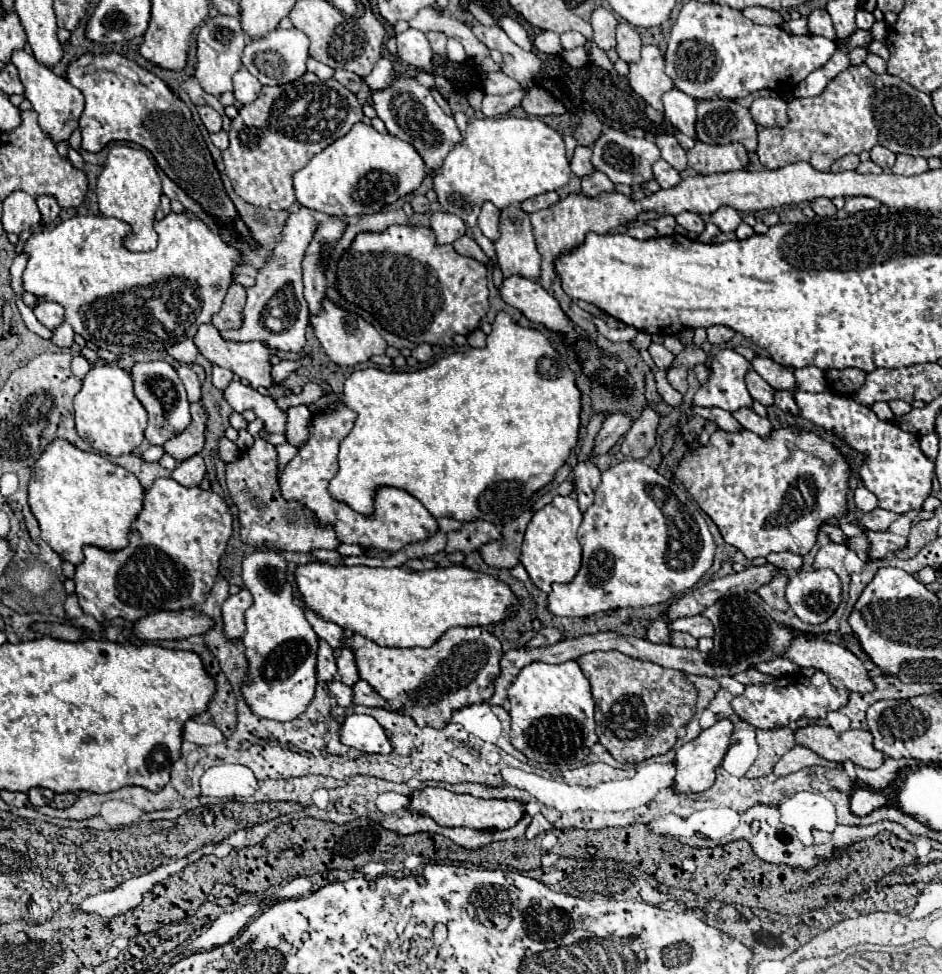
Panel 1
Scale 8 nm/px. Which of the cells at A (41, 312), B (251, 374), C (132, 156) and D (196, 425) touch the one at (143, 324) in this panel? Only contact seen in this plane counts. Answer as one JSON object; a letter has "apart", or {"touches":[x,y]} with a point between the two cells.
{"A":{"touches":[56,303]},"B":{"touches":[198,328]},"C":{"touches":[130,232]},"D":"apart"}

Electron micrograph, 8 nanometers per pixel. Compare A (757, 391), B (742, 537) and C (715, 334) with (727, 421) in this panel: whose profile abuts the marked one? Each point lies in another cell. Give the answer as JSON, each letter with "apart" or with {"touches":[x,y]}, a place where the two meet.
{"A":"apart","B":{"touches":[730,431]},"C":"apart"}

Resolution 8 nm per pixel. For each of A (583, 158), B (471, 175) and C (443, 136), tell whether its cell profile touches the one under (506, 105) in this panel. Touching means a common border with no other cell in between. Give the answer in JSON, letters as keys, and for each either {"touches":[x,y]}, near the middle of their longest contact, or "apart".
{"A":"apart","B":{"touches":[497,116]},"C":"apart"}

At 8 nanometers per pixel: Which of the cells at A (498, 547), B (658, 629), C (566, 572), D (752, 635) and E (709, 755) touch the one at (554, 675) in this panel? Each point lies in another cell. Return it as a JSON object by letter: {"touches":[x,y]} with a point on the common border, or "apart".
{"A":"apart","B":"apart","C":"apart","D":{"touches":[531,663]},"E":"apart"}

